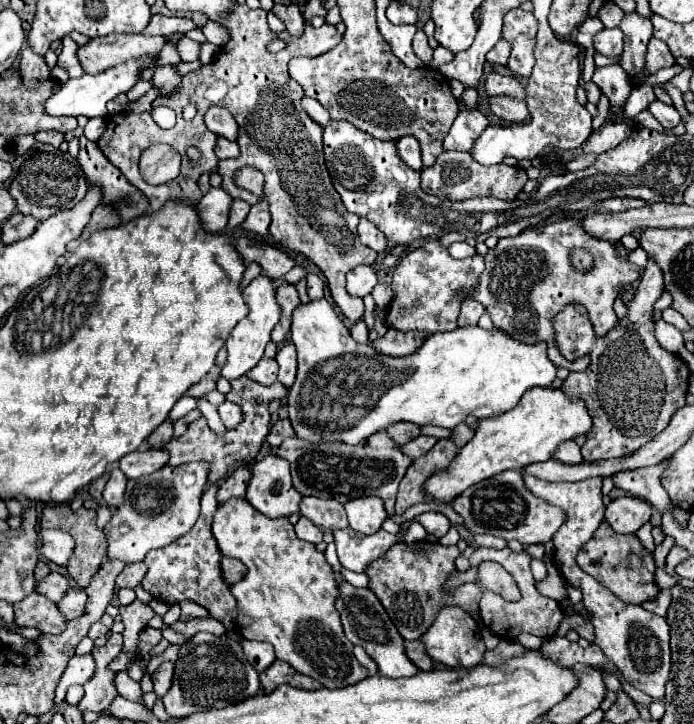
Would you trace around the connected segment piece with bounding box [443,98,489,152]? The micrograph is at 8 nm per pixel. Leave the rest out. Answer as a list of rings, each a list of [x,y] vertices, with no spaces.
[[[457,98],[461,104],[459,116],[455,118],[455,126],[451,126],[449,134],[445,136],[443,150],[459,150],[459,152],[469,152],[473,146],[473,140],[487,128],[487,118],[479,110],[467,110],[463,108],[463,100]]]

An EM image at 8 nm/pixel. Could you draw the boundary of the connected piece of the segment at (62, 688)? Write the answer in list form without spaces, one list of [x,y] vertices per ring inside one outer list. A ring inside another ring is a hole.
[[[91,654],[87,656],[73,656],[65,668],[65,674],[57,686],[57,694],[55,694],[55,702],[59,704],[65,698],[65,692],[69,686],[73,684],[85,684],[95,672],[95,662],[91,658]]]

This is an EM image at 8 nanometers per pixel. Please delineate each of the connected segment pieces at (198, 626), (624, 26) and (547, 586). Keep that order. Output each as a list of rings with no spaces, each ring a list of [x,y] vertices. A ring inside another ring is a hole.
[[[193,618],[193,620],[177,620],[175,624],[171,624],[171,628],[175,632],[181,632],[185,636],[193,636],[193,634],[199,634],[199,632],[209,632],[209,634],[215,634],[215,636],[221,636],[225,634],[225,626],[215,620],[215,618]]]
[[[633,12],[633,14],[625,14],[619,28],[625,34],[625,48],[623,48],[619,64],[623,66],[623,70],[631,78],[637,78],[641,74],[643,66],[645,66],[647,42],[653,36],[651,20],[639,16],[637,12]]]
[[[545,554],[545,564],[547,564],[547,578],[543,582],[537,582],[537,590],[543,596],[553,598],[557,602],[567,600],[567,588],[565,588],[565,582],[563,582],[563,576],[555,568],[555,562],[553,562],[551,554]]]

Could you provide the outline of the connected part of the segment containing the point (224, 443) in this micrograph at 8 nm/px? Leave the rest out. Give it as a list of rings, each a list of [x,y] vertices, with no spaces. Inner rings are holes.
[[[241,376],[237,380],[231,380],[231,392],[227,394],[227,400],[239,404],[243,408],[243,422],[241,426],[237,426],[235,430],[229,430],[225,436],[217,436],[208,426],[206,419],[202,416],[197,422],[191,422],[187,432],[179,438],[173,438],[171,442],[167,442],[165,450],[169,454],[169,464],[171,466],[179,466],[185,462],[193,462],[193,460],[207,460],[211,464],[211,472],[209,472],[209,482],[217,484],[219,480],[223,480],[231,470],[239,468],[239,466],[247,466],[249,470],[253,468],[253,464],[257,462],[257,454],[263,448],[263,442],[267,440],[269,434],[269,426],[271,426],[271,414],[269,414],[269,402],[279,398],[283,400],[287,396],[287,388],[283,384],[271,384],[271,386],[261,386],[257,382],[253,382],[247,376]]]

